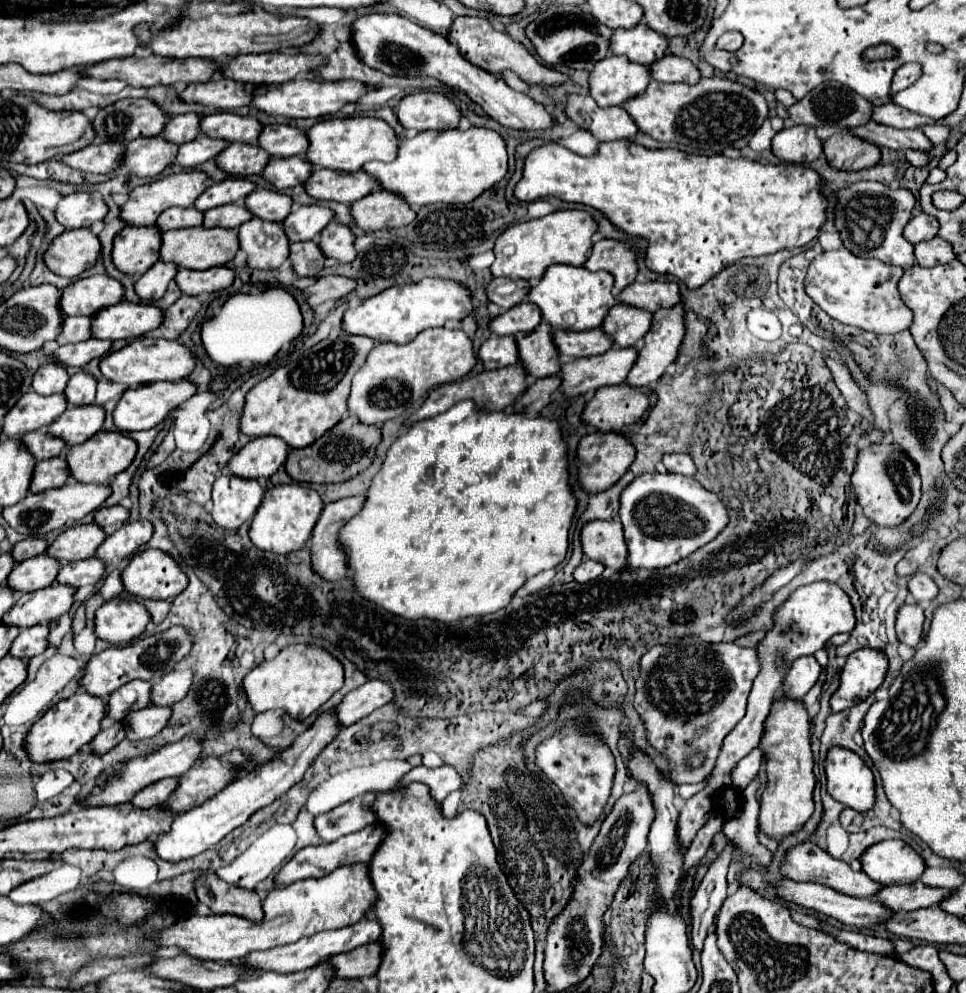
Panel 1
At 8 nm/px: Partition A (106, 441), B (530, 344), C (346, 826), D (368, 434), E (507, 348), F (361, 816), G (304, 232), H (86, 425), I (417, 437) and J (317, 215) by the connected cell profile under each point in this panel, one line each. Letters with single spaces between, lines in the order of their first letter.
A
B
C F
D
E
G J
H
I

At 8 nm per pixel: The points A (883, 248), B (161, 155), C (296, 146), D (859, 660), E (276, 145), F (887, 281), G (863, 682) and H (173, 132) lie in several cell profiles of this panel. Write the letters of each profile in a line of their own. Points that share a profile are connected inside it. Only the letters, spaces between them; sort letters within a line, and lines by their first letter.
A
B
C E
D G
F
H

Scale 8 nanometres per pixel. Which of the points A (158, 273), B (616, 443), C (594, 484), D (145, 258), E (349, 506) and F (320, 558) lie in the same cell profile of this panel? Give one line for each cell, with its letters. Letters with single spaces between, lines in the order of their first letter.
A
B C
D
E F

